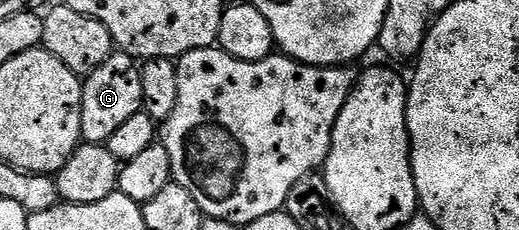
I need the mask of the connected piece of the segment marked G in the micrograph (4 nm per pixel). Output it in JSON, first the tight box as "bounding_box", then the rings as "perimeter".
{"bounding_box":[81,50,143,145],"perimeter":[[[116,50],[111,53],[97,70],[93,70],[83,80],[83,101],[81,102],[81,130],[83,140],[89,144],[106,145],[108,138],[124,122],[129,122],[133,114],[140,112],[143,106],[141,98],[141,64],[129,53]]]}

